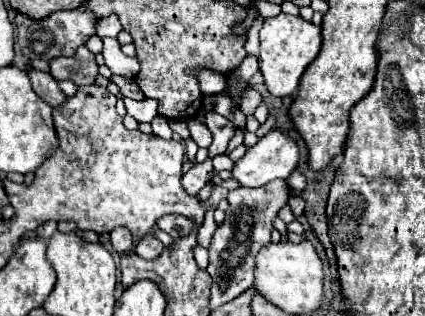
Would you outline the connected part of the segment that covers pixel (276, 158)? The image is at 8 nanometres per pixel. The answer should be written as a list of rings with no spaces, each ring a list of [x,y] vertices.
[[[274,130],[274,132],[268,132],[266,136],[262,136],[254,146],[250,146],[246,150],[246,154],[238,162],[234,162],[234,168],[230,172],[232,172],[232,178],[240,182],[242,188],[256,188],[256,186],[264,186],[266,182],[276,180],[276,178],[288,178],[292,174],[292,170],[296,168],[296,164],[298,164],[296,142],[290,140],[288,136],[280,134],[278,130]]]

